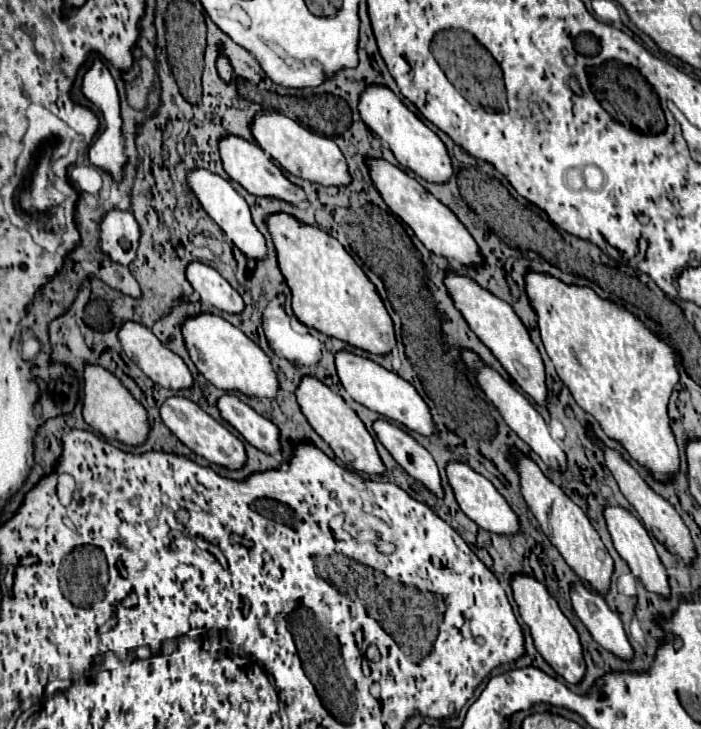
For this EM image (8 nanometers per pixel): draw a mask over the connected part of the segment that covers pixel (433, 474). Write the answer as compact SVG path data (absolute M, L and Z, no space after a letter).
M378 418L372 424L372 430L376 432L376 438L384 444L384 448L392 454L392 458L412 478L420 480L428 490L432 490L436 496L442 498L442 486L440 486L440 474L438 474L436 462L420 442L416 442L402 428L398 428L382 418Z

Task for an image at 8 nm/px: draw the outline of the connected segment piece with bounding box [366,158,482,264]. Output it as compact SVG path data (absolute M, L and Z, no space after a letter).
M368 158L366 166L370 170L370 180L372 180L374 188L378 190L378 194L382 196L386 206L414 230L418 240L428 250L432 250L448 260L456 260L460 264L482 264L478 246L476 246L474 238L468 234L468 230L464 228L464 224L438 198L434 198L424 186L420 186L416 178L408 176L404 170L400 170L398 166L390 164L384 158Z

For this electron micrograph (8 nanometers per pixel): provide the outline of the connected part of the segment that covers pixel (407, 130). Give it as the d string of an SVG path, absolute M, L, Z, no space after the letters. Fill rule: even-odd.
M370 84L368 88L364 88L358 100L358 112L364 124L382 142L388 144L388 148L404 168L410 168L428 182L446 182L452 176L452 164L444 142L424 122L420 122L420 118L416 118L416 114L410 112L390 88L378 84Z

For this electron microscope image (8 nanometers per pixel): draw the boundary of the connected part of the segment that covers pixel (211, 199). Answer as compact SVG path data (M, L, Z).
M194 168L194 170L186 172L186 182L192 188L200 206L204 208L204 212L224 230L224 234L244 252L244 256L248 260L256 260L256 258L266 256L266 240L258 232L258 228L252 224L252 216L250 216L250 208L248 208L246 200L230 186L228 180L220 178L218 174L212 174L206 168Z

